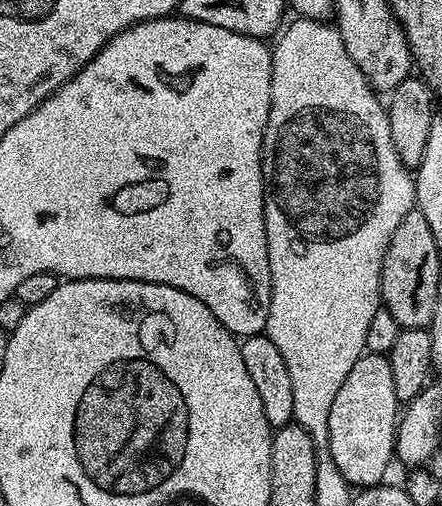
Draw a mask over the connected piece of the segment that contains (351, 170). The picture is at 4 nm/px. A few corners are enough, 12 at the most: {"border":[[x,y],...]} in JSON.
{"border":[[337,28],[273,42],[265,336],[294,421],[367,352],[415,208]]}

